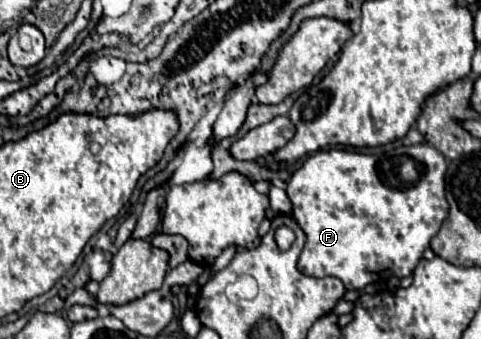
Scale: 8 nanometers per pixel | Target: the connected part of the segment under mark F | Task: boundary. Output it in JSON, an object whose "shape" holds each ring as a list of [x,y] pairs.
{"shape":[[[430,144],[400,146],[382,156],[346,150],[320,150],[314,156],[308,156],[286,182],[286,192],[294,206],[292,214],[308,238],[298,268],[316,278],[340,278],[346,290],[364,290],[384,276],[412,276],[424,250],[430,246],[432,236],[440,230],[450,212],[444,194],[444,176],[446,160]]]}

